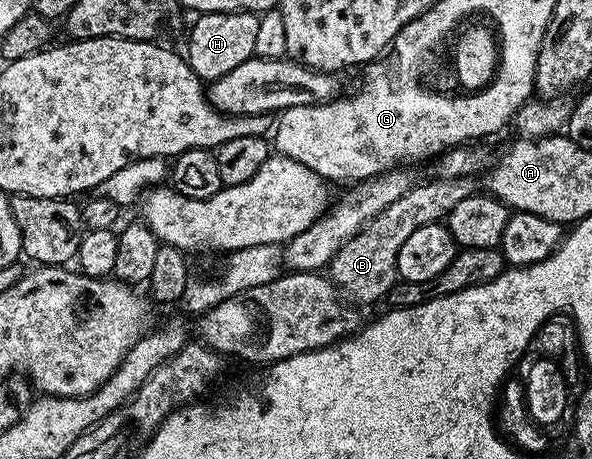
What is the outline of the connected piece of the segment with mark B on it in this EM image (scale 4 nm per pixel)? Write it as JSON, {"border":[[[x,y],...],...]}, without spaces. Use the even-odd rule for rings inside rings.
{"border":[[[439,176],[434,180],[424,182],[421,186],[409,186],[405,194],[390,204],[390,208],[378,212],[378,216],[371,218],[355,236],[342,244],[342,248],[338,248],[326,267],[326,274],[349,303],[364,307],[379,298],[380,301],[387,299],[398,281],[398,251],[402,244],[406,244],[406,239],[413,232],[418,232],[418,228],[426,228],[426,224],[443,223],[454,204],[459,204],[461,200],[466,200],[466,196],[474,193],[474,186],[468,180]]]}

